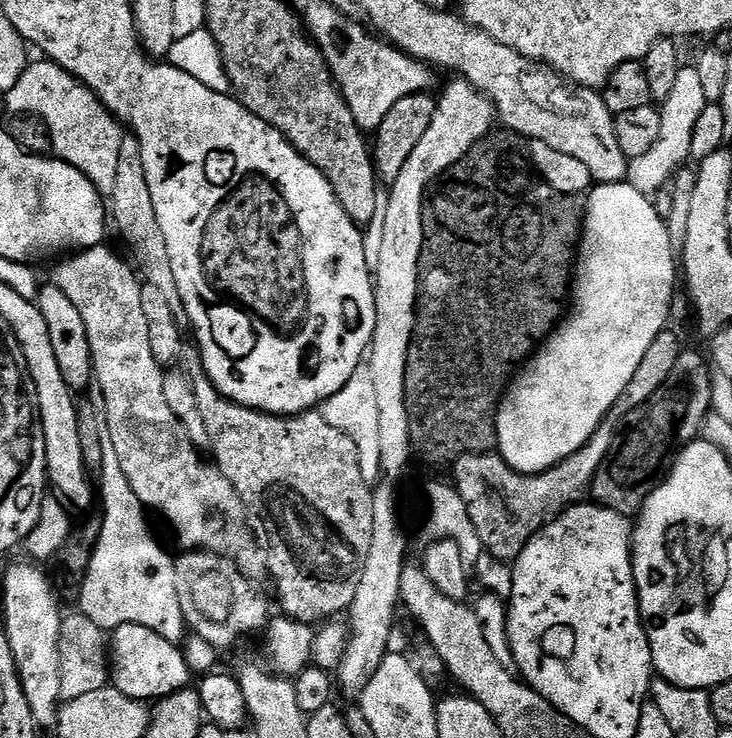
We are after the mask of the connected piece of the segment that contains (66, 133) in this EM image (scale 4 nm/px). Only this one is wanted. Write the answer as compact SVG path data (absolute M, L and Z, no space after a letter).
M40 58L37 64L36 61L29 63L22 78L7 92L6 100L9 113L39 116L44 120L52 136L52 152L59 159L81 171L104 198L111 198L114 194L114 178L118 178L118 156L122 154L122 142L126 132L120 121L108 111L108 107L81 80L77 80L65 68L58 67L51 60Z

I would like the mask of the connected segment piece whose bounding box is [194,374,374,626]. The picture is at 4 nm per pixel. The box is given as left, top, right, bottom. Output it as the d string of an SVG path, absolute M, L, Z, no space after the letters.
M203 374L197 376L198 378L195 377L194 380L194 387L198 398L198 410L202 410L202 418L206 422L206 434L210 434L211 455L216 455L214 457L216 467L232 483L237 494L244 499L249 513L255 519L257 516L261 526L264 527L262 540L266 545L266 568L269 573L273 572L276 575L276 588L280 591L281 602L284 603L283 615L312 626L315 625L315 620L324 622L329 618L339 617L336 616L339 612L347 613L354 602L362 574L366 570L366 558L370 556L371 538L374 533L374 488L362 476L358 446L354 446L354 442L342 430L330 426L330 422L326 422L326 418L319 411L302 412L299 416L272 416L268 412L259 412L253 408L235 404L233 400L227 400L208 380L207 376Z

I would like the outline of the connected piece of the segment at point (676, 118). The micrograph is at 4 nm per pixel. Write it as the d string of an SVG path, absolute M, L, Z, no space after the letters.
M695 65L681 67L678 79L674 82L673 93L661 105L662 131L659 140L640 158L629 161L629 183L645 194L665 188L673 181L679 170L691 159L692 136L696 123L704 112L709 100L704 94L702 78Z

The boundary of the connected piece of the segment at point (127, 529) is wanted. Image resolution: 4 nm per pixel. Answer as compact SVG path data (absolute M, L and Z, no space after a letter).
M104 430L102 438L102 466L98 469L98 502L104 506L100 526L100 538L92 551L92 561L80 592L79 611L90 622L105 630L118 626L137 624L162 634L166 642L183 645L186 625L182 614L182 602L178 596L176 560L164 549L148 521L149 509L134 494L130 478L122 470L118 450L114 450L114 438Z

